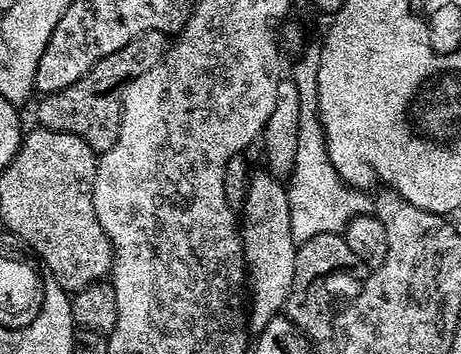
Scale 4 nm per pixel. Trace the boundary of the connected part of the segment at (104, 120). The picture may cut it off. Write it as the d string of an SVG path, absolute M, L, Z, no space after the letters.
M150 30L141 32L141 36L133 36L125 48L117 48L109 56L105 56L97 64L81 76L69 88L61 88L52 94L44 94L38 100L39 107L35 114L39 117L38 125L45 130L57 132L69 132L73 136L79 136L97 152L113 148L117 144L119 135L119 111L123 109L123 89L141 72L149 72L165 55L169 45L168 35Z

